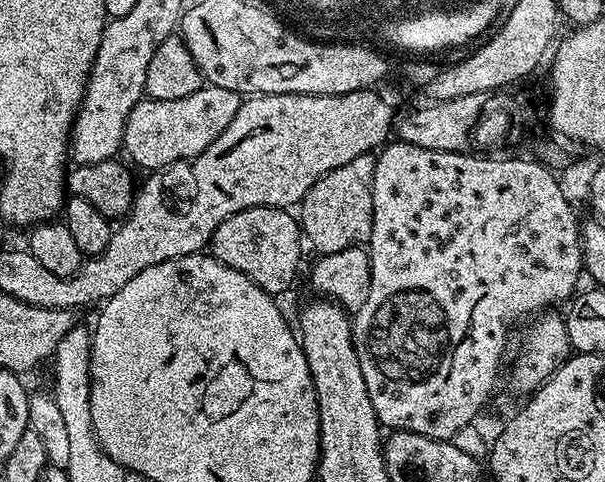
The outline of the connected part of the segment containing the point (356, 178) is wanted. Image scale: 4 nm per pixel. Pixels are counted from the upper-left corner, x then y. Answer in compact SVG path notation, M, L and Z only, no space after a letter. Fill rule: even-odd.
M372 153L355 156L327 176L315 180L299 204L299 225L304 241L317 249L318 255L343 252L343 248L368 243L373 223L373 181L376 157Z

